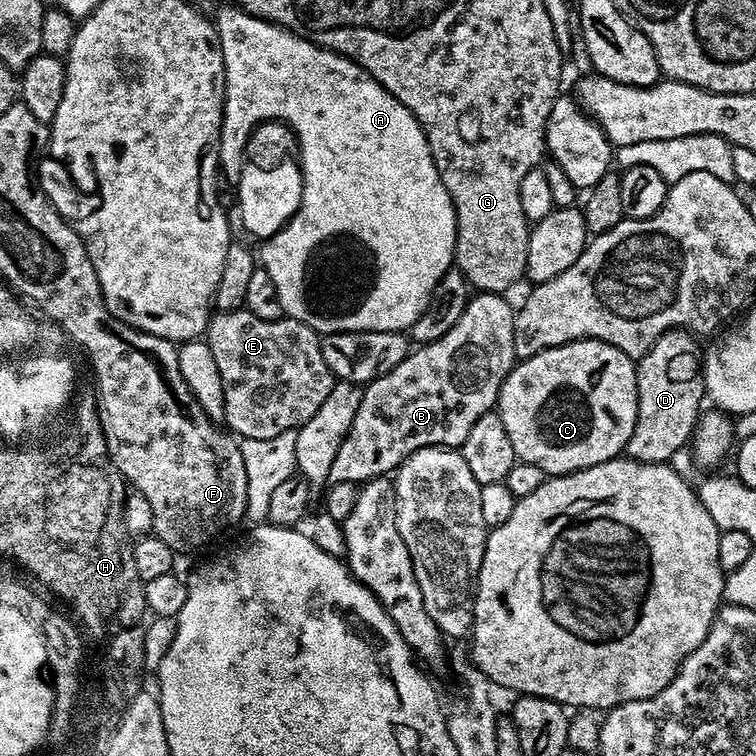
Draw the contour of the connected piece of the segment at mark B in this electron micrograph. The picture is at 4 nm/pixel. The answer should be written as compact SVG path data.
M500 294L473 295L468 301L466 310L462 310L462 318L458 318L458 322L454 322L454 327L446 330L446 334L442 334L442 338L438 338L438 342L419 345L415 350L409 351L408 357L402 362L398 362L398 366L394 366L394 370L382 374L382 378L374 378L369 384L363 385L358 402L358 414L354 414L354 422L350 422L350 430L346 434L346 438L342 442L342 446L338 446L338 454L334 454L334 463L330 465L328 484L354 482L359 486L364 481L372 480L376 476L388 476L395 473L396 469L400 467L400 461L404 460L410 453L417 452L420 448L451 448L456 450L466 442L466 434L470 434L470 426L474 426L474 422L478 422L478 418L482 418L482 414L491 412L497 407L502 382L508 377L518 360L514 350L514 318L516 313L513 305L508 305L504 299L505 297Z

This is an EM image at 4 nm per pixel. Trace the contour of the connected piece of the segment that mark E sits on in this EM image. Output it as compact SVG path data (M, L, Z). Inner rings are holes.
M247 310L217 311L208 321L206 339L210 354L214 354L218 374L222 374L223 423L237 437L246 440L275 438L291 428L301 428L310 422L310 418L314 418L314 414L318 414L318 406L326 402L326 394L330 394L334 383L332 371L326 366L326 358L322 358L320 337L321 333L297 320L263 320Z

